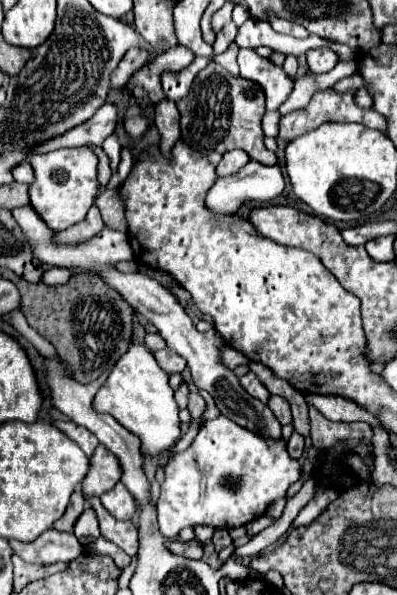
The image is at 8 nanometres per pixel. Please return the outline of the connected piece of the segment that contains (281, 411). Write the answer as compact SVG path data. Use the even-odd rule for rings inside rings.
M273 395L267 405L271 407L273 415L279 419L281 425L289 425L289 423L291 423L291 407L289 407L289 403L287 403L283 397Z

